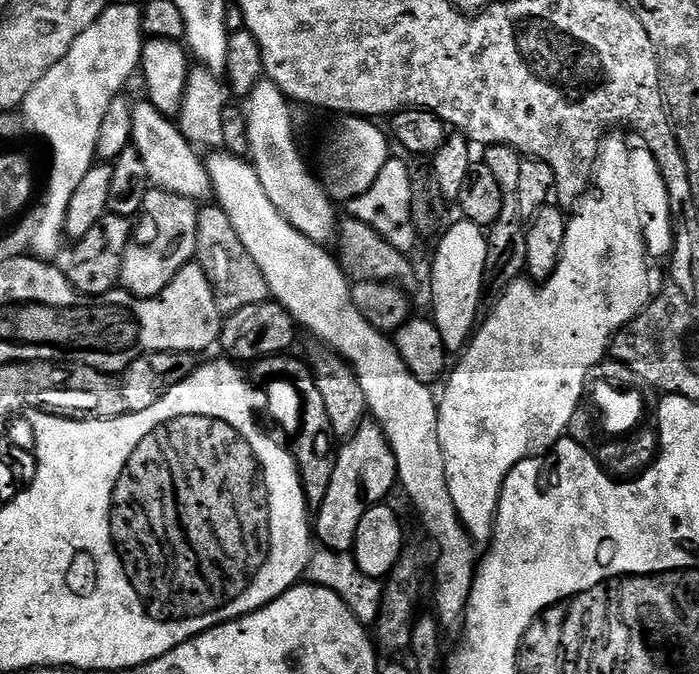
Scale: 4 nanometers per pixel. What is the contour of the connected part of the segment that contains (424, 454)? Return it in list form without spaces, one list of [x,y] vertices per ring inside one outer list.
[[[212,150],[207,153],[206,165],[215,203],[230,218],[230,226],[234,226],[234,230],[238,230],[238,238],[242,238],[242,246],[246,246],[258,270],[262,270],[262,278],[266,278],[271,299],[281,304],[303,331],[305,328],[306,331],[313,332],[324,343],[321,345],[327,346],[343,358],[358,378],[358,386],[362,386],[362,394],[366,394],[371,419],[379,424],[380,429],[386,434],[388,445],[394,450],[399,487],[404,487],[404,492],[408,495],[409,502],[416,507],[429,538],[436,543],[436,548],[440,551],[436,556],[435,615],[440,621],[441,629],[459,629],[464,623],[464,611],[468,608],[472,583],[476,580],[478,548],[454,510],[454,498],[450,498],[446,482],[446,458],[442,454],[442,442],[438,442],[440,409],[437,397],[432,397],[433,389],[414,378],[395,343],[385,333],[370,326],[370,322],[366,322],[362,314],[358,314],[352,301],[350,281],[340,268],[339,259],[333,253],[331,256],[327,252],[327,247],[315,244],[313,240],[294,230],[294,226],[290,226],[290,222],[286,222],[286,218],[282,218],[282,214],[274,210],[274,202],[266,198],[266,190],[262,190],[262,182],[258,182],[258,174],[247,159],[231,156],[223,150]]]

